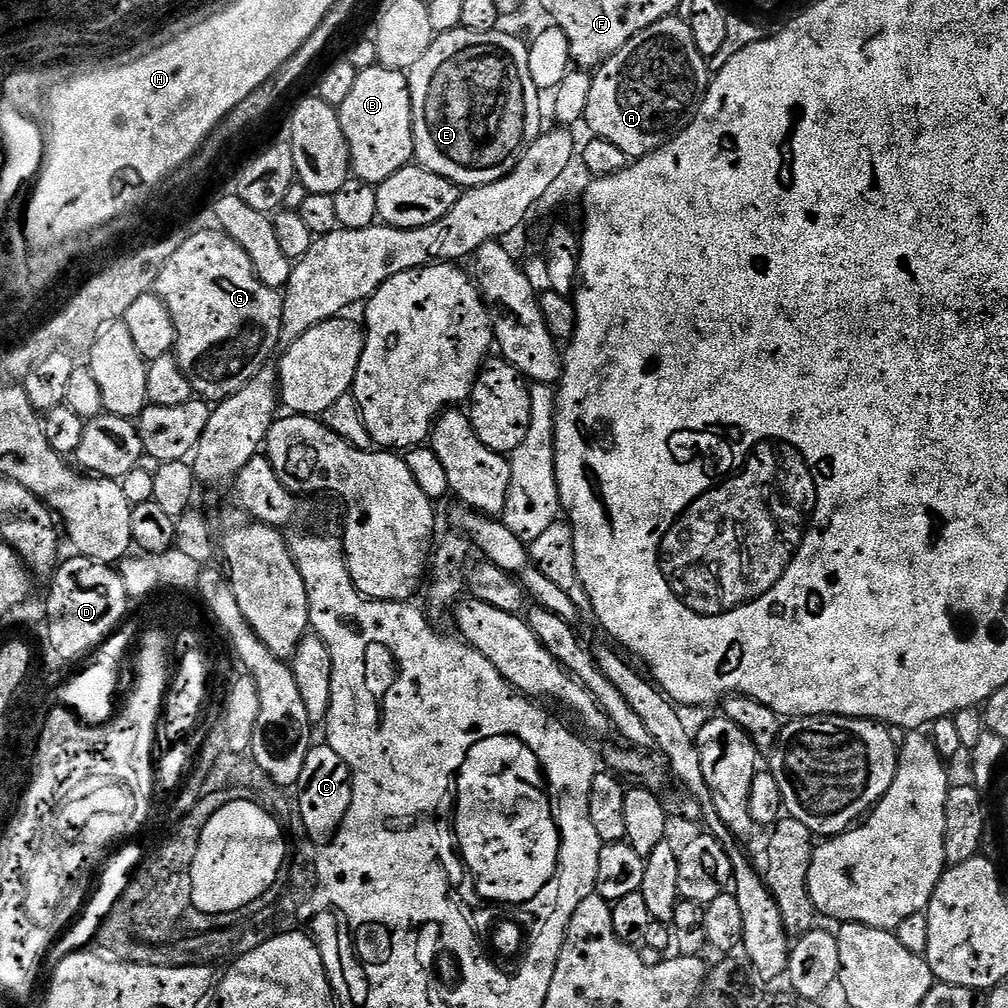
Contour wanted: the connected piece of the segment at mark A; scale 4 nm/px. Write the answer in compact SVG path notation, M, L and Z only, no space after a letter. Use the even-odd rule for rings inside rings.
M679 15L667 16L654 26L646 26L618 54L614 54L601 68L595 69L590 86L590 102L586 102L583 123L588 124L593 137L614 142L622 154L629 158L649 156L664 144L669 144L677 132L684 129L696 116L700 103L708 92L710 83L709 61L694 46L694 34L690 34L687 19Z

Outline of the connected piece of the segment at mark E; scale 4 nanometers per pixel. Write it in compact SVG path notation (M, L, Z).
M459 27L439 33L430 50L406 72L412 99L415 163L461 189L486 186L503 179L517 166L528 145L542 133L542 92L531 78L529 45L504 31L475 32Z

